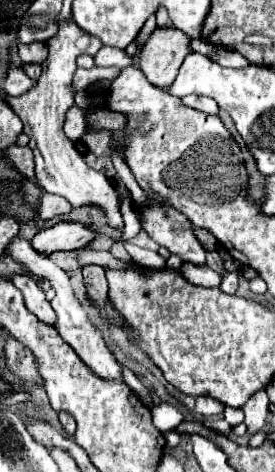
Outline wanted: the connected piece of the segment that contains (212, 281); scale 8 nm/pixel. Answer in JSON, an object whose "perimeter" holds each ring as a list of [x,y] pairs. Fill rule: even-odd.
{"perimeter":[[[183,263],[181,265],[181,275],[197,285],[197,287],[219,287],[221,285],[221,275],[217,275],[211,267],[203,265],[203,267],[197,267],[197,265],[191,265],[191,263]]]}

